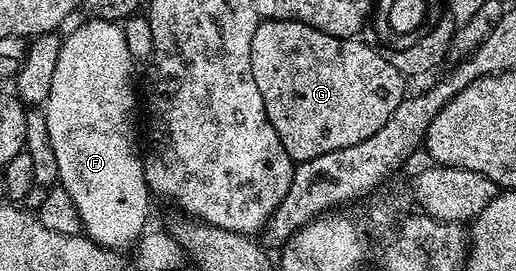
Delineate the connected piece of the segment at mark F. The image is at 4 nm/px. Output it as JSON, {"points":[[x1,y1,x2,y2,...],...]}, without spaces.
{"points":[[95,18,85,19,85,24,80,24,67,37,60,41,60,53,58,62,54,66,54,83,50,85,50,98,42,106,46,118,46,130,50,130,50,146,54,146,54,159,58,161,59,187,70,194,70,198,76,207,76,217,83,235,93,240,95,244,103,244,105,247,118,248,118,245,131,245,145,231,144,223,148,220,148,199,150,193,148,183,144,177,144,162,142,152,136,149,136,88,132,85,132,67,134,61,130,54,130,46,126,46,124,29,117,21,98,20]]}

